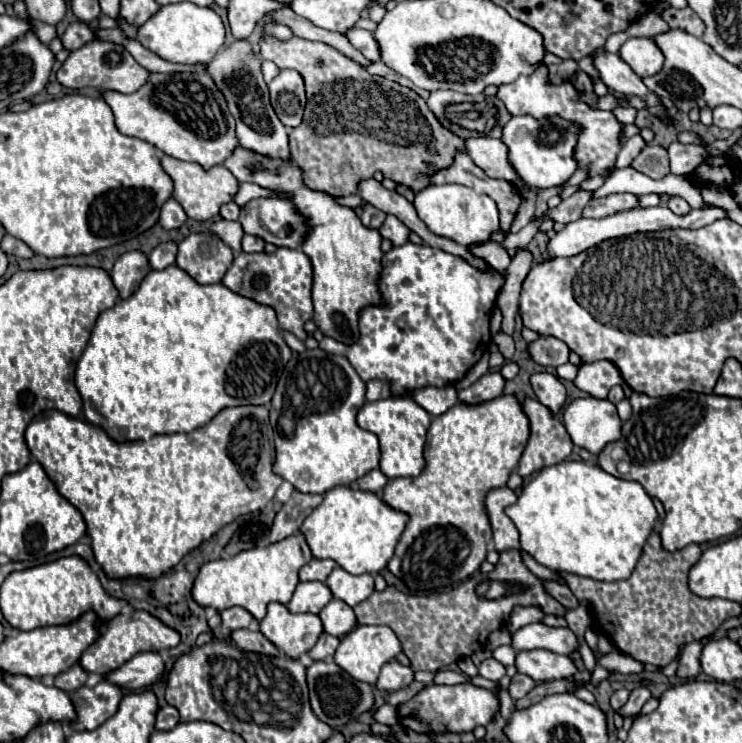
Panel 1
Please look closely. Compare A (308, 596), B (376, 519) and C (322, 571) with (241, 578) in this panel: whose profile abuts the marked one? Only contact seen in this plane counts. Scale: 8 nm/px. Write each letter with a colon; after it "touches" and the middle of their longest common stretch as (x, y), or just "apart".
A: touches (292, 594)
B: touches (306, 543)
C: touches (300, 569)

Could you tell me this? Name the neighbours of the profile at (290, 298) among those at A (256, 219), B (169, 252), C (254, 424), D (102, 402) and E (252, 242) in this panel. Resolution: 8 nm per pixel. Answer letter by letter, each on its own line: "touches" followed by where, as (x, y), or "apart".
A: touches (289, 248)
B: apart
C: apart
D: touches (249, 298)
E: touches (252, 252)

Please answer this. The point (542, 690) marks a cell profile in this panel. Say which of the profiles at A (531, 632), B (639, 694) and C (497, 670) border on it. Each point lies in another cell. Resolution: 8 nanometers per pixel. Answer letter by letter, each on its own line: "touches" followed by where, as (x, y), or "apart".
A: apart
B: apart
C: apart

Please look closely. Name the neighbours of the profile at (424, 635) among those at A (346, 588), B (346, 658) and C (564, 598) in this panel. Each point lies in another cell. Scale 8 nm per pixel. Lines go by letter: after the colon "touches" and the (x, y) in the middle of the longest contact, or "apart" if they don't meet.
A: touches (364, 599)
B: touches (390, 628)
C: touches (553, 596)

